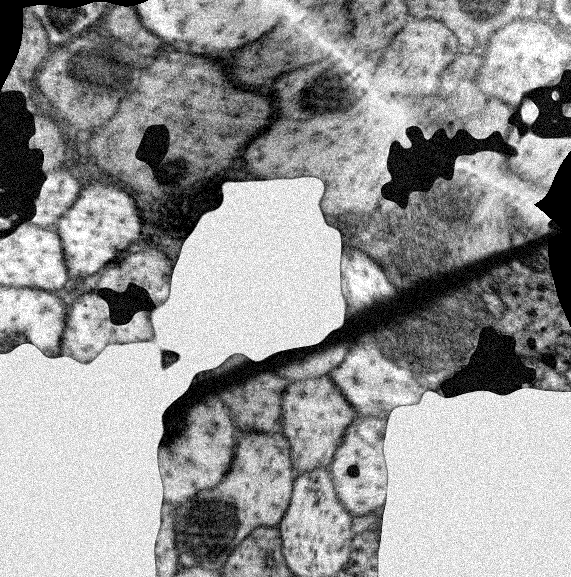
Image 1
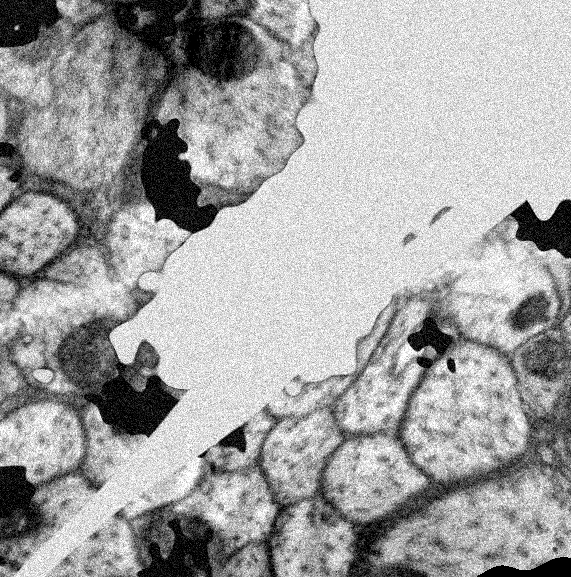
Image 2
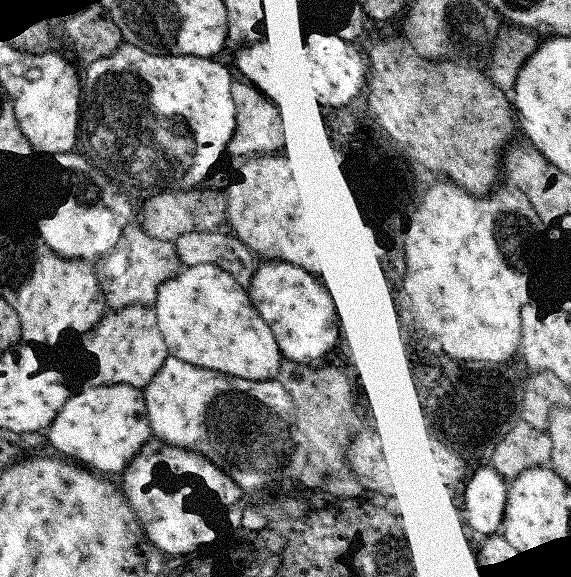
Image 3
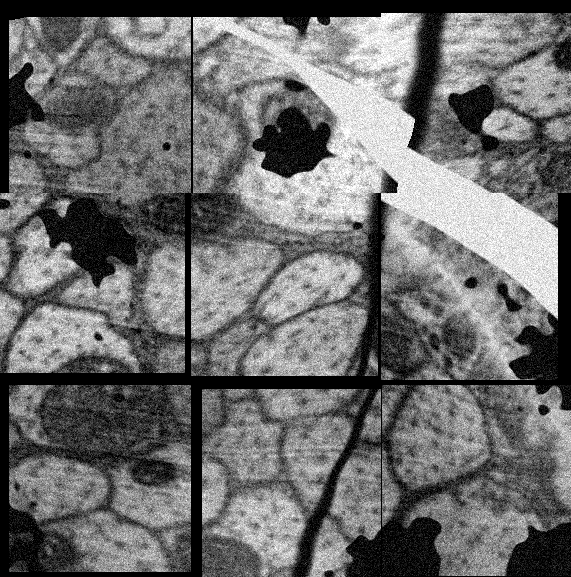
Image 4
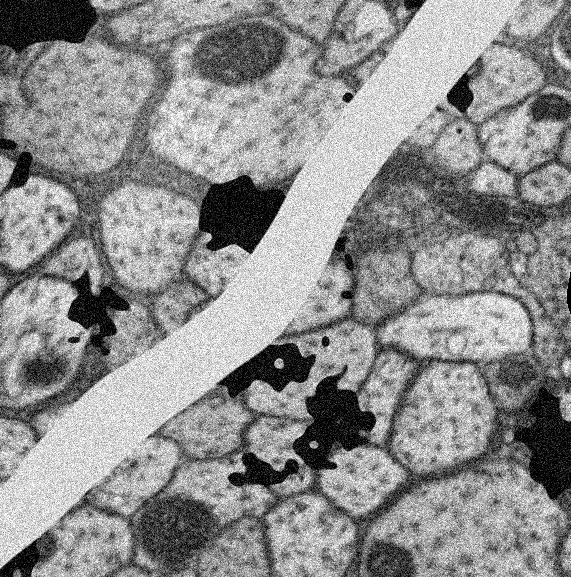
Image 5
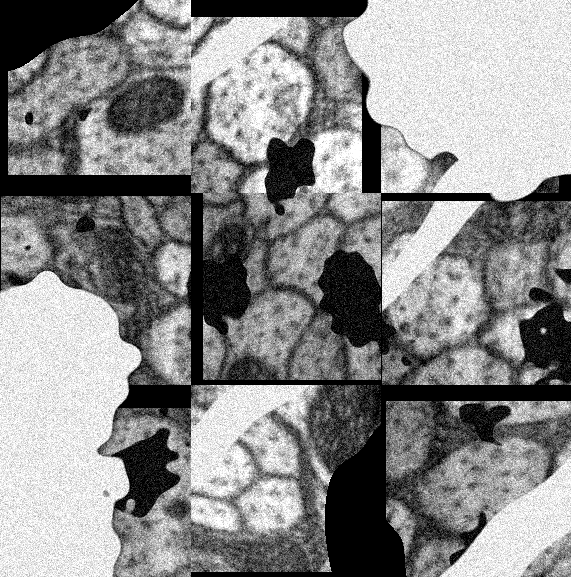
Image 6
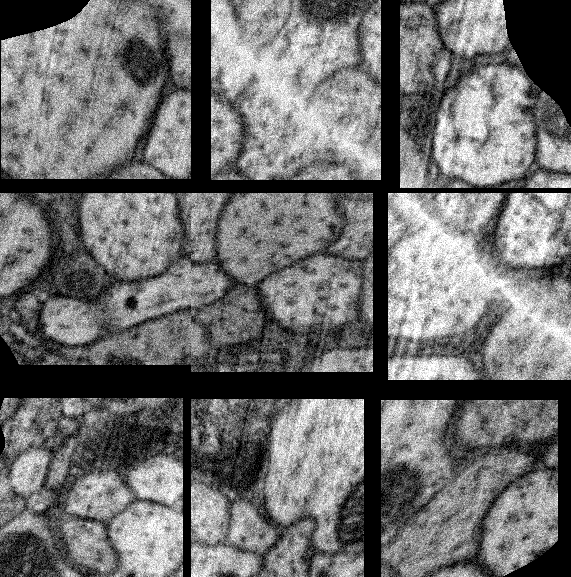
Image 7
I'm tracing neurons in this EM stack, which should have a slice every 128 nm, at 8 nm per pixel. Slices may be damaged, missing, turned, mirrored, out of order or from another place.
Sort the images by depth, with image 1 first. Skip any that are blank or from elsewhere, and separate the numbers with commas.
1, 3, 4, 2, 5, 7, 6

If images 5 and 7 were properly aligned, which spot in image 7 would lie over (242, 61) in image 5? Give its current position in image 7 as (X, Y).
(357, 508)

